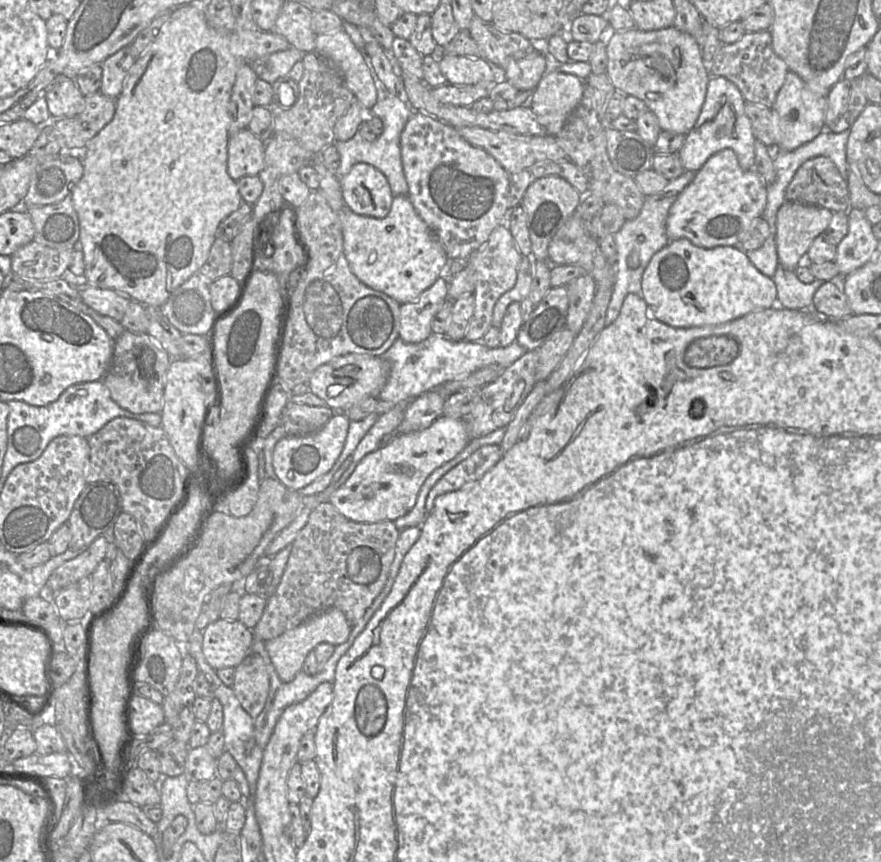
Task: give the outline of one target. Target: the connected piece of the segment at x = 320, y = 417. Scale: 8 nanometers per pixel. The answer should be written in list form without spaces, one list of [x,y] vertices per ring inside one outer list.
[[[289,403],[283,412],[281,426],[287,437],[303,437],[319,431],[335,411],[330,408]]]

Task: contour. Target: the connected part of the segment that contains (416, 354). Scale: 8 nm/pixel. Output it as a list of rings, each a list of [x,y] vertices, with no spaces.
[[[431,333],[420,343],[406,343],[398,338],[381,355],[389,363],[390,372],[387,383],[378,398],[395,404],[407,402],[424,392],[437,390],[444,383],[460,380],[485,367],[505,368],[527,351],[516,342],[507,347],[490,348],[480,342],[455,341],[445,334]]]

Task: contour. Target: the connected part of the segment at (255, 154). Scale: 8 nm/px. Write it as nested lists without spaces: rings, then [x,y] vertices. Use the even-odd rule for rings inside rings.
[[[248,129],[230,136],[227,147],[227,172],[238,181],[245,176],[258,175],[264,168],[265,142]]]

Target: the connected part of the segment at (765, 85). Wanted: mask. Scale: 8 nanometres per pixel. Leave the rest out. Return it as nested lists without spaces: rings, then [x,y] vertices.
[[[767,31],[746,32],[732,44],[721,44],[709,68],[711,76],[721,76],[734,83],[746,103],[771,108],[784,84],[789,68],[773,50],[772,36]]]

